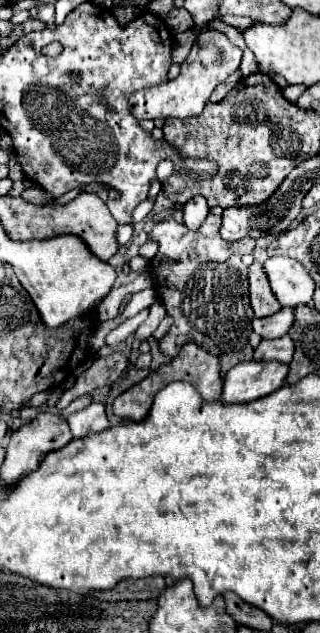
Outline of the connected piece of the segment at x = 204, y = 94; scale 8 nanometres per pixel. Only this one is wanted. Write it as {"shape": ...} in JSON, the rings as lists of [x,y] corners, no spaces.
{"shape":[[[208,28],[196,38],[190,54],[180,66],[180,74],[174,80],[168,80],[166,84],[160,84],[154,88],[138,90],[130,96],[130,112],[138,120],[142,118],[154,120],[154,118],[168,118],[168,116],[174,116],[174,118],[198,116],[204,110],[212,90],[218,84],[222,84],[232,72],[236,72],[240,62],[242,62],[242,50],[234,46],[226,38],[226,34]]]}

